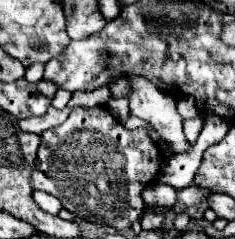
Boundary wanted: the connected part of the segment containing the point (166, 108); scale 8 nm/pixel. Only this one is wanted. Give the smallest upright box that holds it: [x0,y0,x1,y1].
[128,76,192,154]

